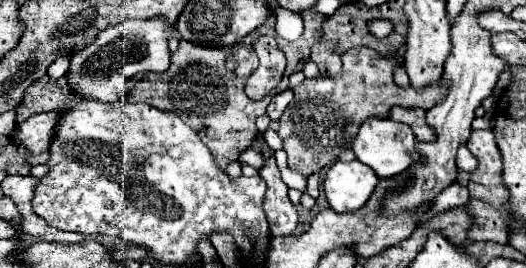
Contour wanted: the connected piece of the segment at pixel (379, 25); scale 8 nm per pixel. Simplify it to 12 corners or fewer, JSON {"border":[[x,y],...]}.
{"border":[[373,20],[368,30],[376,37],[388,37],[392,33],[391,22]]}

